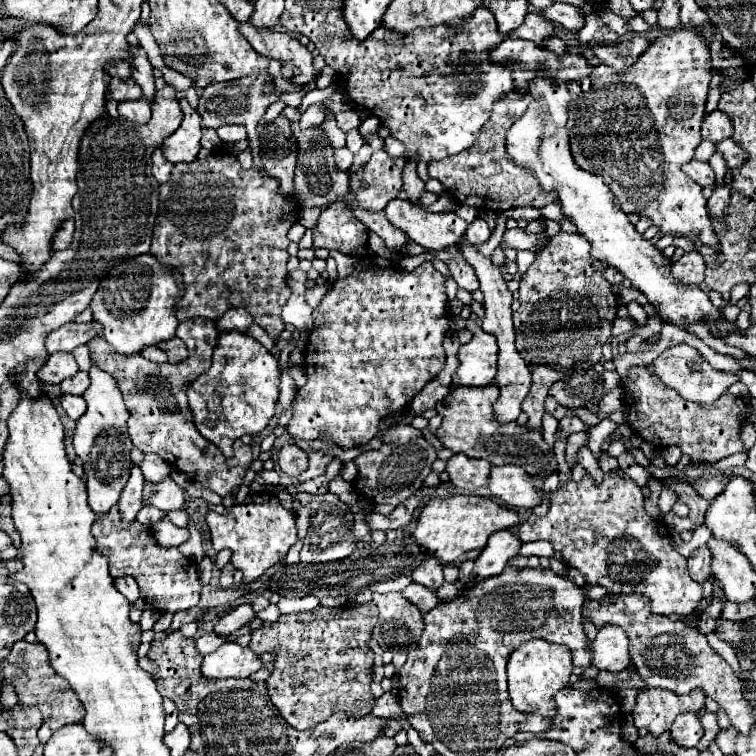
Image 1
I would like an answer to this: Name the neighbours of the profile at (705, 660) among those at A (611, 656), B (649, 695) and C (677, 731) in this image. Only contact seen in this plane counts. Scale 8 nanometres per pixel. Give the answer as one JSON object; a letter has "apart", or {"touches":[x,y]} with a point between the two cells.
{"A":{"touches":[624,632]},"B":{"touches":[675,692]},"C":"apart"}

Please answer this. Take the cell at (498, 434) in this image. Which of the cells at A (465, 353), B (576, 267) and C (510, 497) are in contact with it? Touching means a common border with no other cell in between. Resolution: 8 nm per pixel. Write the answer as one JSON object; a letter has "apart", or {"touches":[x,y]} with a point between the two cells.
{"A":{"touches":[472,387]},"B":{"touches":[533,430]},"C":{"touches":[512,464]}}

